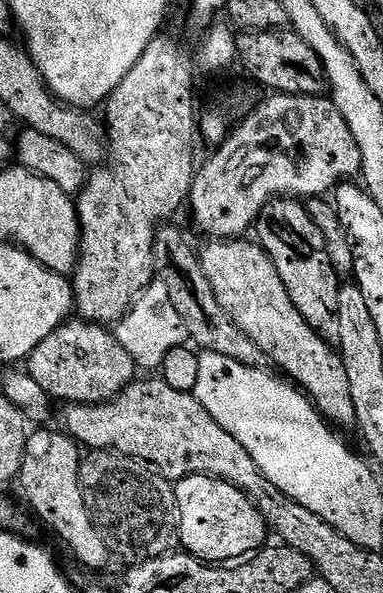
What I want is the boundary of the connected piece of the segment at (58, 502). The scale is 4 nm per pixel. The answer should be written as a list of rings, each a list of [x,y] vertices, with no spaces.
[[[41,426],[28,433],[25,456],[22,457],[17,480],[32,506],[30,509],[33,512],[35,510],[57,532],[85,567],[99,570],[111,560],[111,553],[85,508],[80,484],[81,448],[69,434],[56,430]]]

